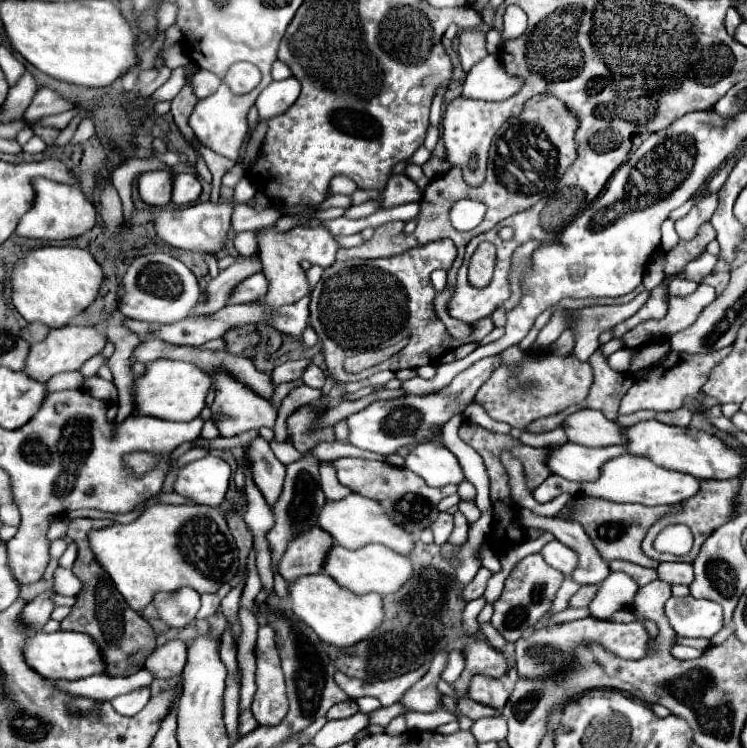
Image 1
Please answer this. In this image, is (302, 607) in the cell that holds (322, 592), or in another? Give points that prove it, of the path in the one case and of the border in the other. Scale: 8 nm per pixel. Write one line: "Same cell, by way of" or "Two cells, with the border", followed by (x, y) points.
Same cell, by way of (311, 598)

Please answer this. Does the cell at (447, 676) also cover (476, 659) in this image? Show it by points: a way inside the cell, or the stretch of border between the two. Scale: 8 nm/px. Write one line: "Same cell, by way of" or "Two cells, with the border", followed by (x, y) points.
Two cells, with the border (452, 685), (455, 683), (455, 681), (457, 681), (457, 679), (459, 679), (461, 673), (463, 673), (466, 667), (466, 659), (463, 648)

